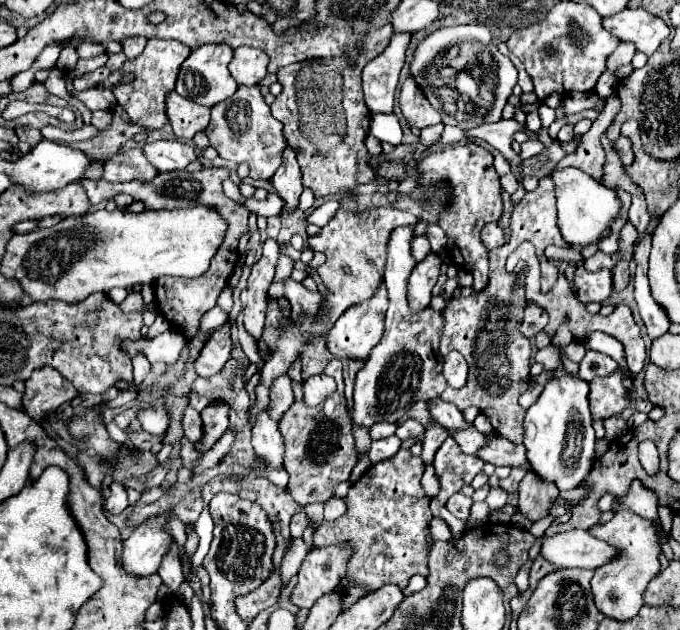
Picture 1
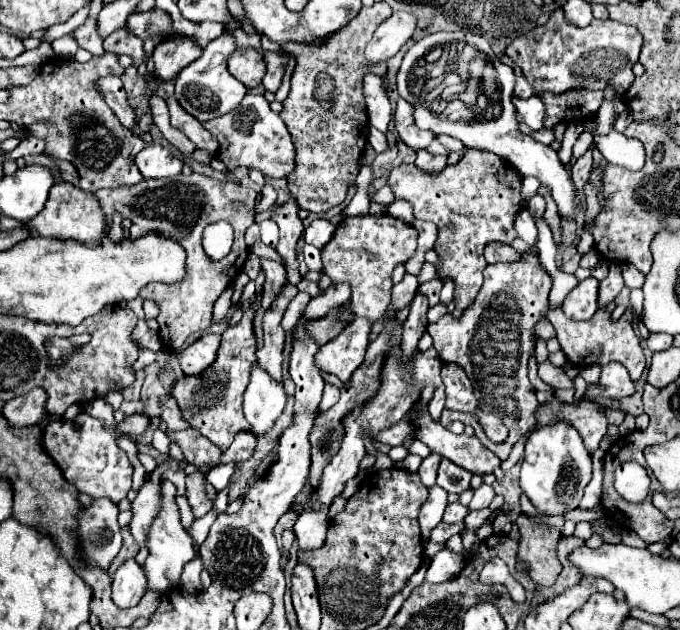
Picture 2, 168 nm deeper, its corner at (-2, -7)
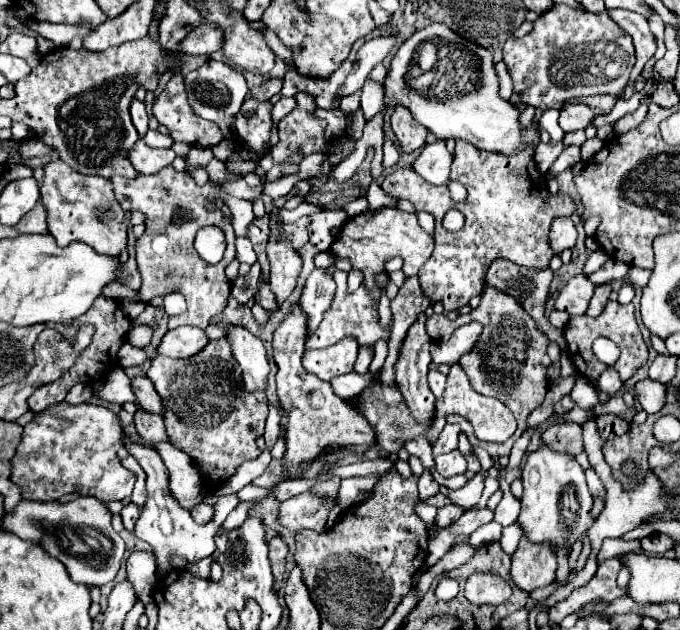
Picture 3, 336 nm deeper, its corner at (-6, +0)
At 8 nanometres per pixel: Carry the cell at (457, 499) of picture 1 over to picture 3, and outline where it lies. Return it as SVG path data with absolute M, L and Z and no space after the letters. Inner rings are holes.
M455 504L443 506L443 508L439 508L439 512L437 512L437 516L435 516L435 524L437 524L439 528L447 528L447 526L451 526L455 520L459 520L461 514L463 514L463 508L459 508L459 506L455 506Z

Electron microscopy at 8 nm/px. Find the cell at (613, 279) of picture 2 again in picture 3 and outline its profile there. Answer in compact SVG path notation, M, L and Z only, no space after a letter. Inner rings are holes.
M609 284L597 286L597 288L595 288L595 294L593 294L593 298L591 298L591 304L589 304L589 308L587 308L587 316L593 316L593 318L599 316L599 314L603 312L607 300L609 300L609 294L611 294L611 286L609 286Z

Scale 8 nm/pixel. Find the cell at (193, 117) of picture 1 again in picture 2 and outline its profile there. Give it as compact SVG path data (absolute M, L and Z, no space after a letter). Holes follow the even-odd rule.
M169 97L167 99L167 107L169 107L169 113L171 113L171 125L175 129L179 129L189 141L193 141L199 149L205 149L205 151L211 151L215 153L219 143L215 141L215 137L193 117L189 115L179 103L175 97Z

